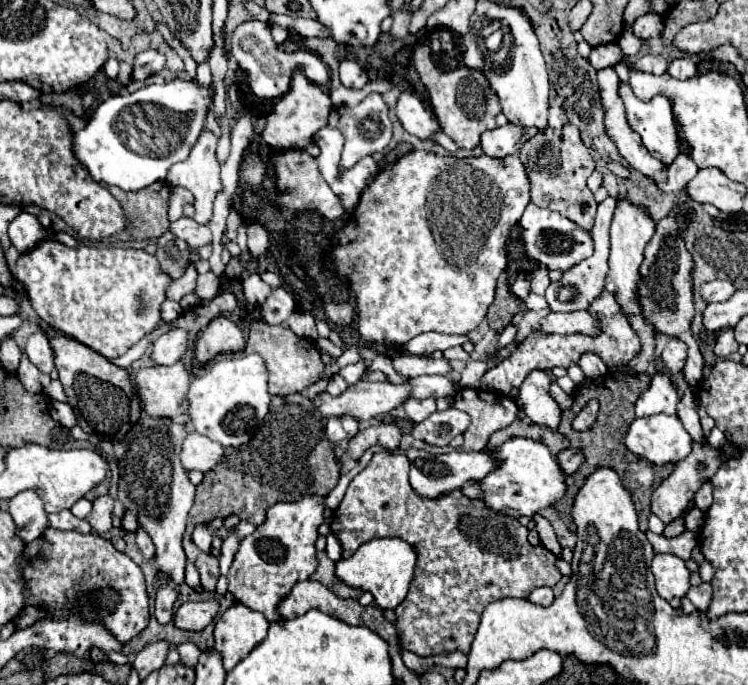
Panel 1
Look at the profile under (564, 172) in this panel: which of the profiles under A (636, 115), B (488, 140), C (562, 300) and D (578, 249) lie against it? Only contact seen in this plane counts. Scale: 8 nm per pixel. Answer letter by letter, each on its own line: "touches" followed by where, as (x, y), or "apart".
A: apart
B: touches (525, 141)
C: touches (594, 217)
D: touches (561, 215)

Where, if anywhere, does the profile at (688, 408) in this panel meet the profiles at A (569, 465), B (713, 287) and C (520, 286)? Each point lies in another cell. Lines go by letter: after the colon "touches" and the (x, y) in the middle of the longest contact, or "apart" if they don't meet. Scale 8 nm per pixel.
A: apart
B: apart
C: apart

